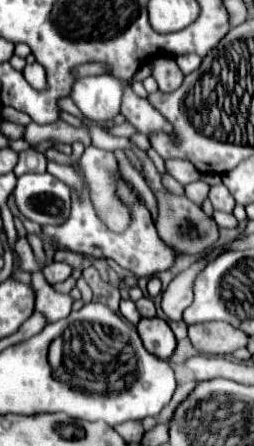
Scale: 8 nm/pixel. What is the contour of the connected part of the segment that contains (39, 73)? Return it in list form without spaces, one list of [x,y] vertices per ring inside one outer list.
[[[27,64],[27,68],[23,70],[25,80],[35,88],[35,90],[45,90],[47,88],[47,78],[45,78],[45,70],[41,64]]]

